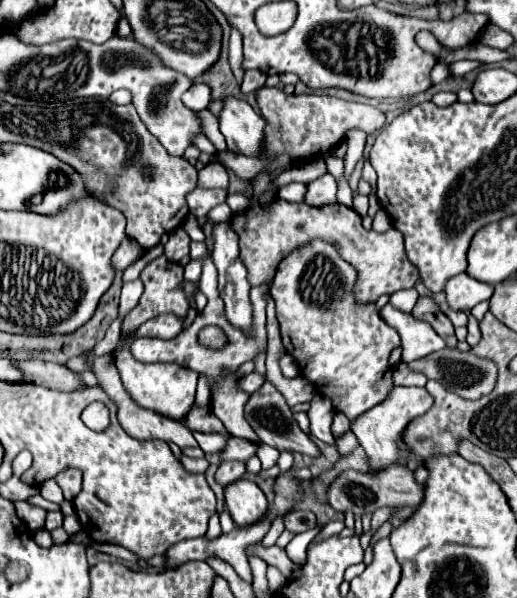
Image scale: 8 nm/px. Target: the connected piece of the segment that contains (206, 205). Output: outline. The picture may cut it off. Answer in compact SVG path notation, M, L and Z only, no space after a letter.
M198 186L190 192L186 201L189 210L196 217L205 217L215 206L226 201L228 191L226 189L200 189Z

